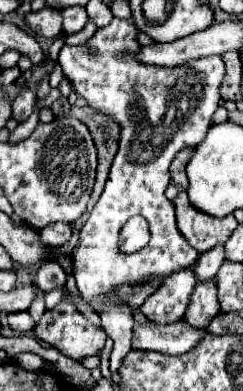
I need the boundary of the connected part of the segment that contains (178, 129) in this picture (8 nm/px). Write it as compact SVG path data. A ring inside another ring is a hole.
M132 16L126 20L114 18L108 26L98 28L84 44L66 44L58 56L64 76L72 80L74 90L86 100L86 104L120 124L118 152L104 192L92 208L80 230L80 240L72 250L76 286L82 298L92 306L102 302L98 316L106 334L114 340L110 370L118 370L122 358L132 350L130 342L134 326L134 308L128 302L116 300L114 292L126 284L150 282L156 278L164 280L176 270L192 266L200 256L180 234L174 204L164 196L164 190L170 184L172 158L182 148L198 146L204 140L204 134L212 128L212 116L222 100L220 82L226 74L222 56L198 58L174 68L140 62L136 58L140 52L140 42L136 40L140 30L134 24ZM136 214L148 220L152 238L136 254L124 254L118 248L120 230L124 222Z

